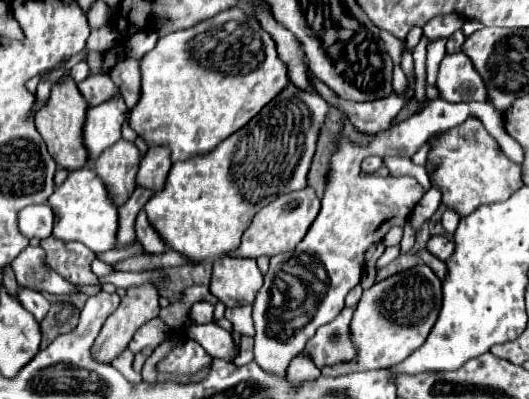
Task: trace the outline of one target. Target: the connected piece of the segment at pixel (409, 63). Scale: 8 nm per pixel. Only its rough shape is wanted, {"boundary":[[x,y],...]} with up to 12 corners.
{"boundary":[[403,41],[401,68],[405,75],[415,75],[412,54]]}

